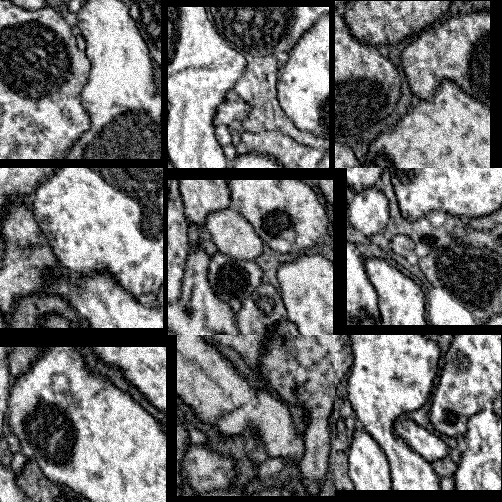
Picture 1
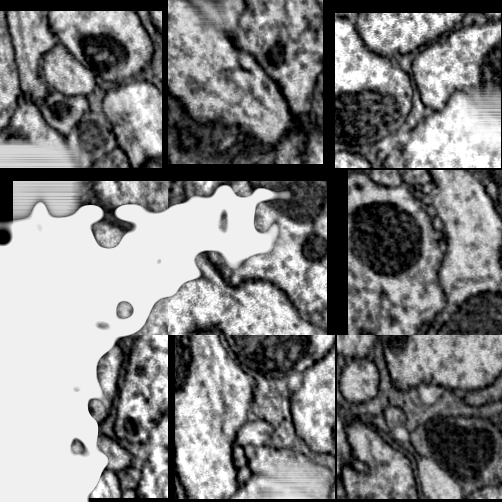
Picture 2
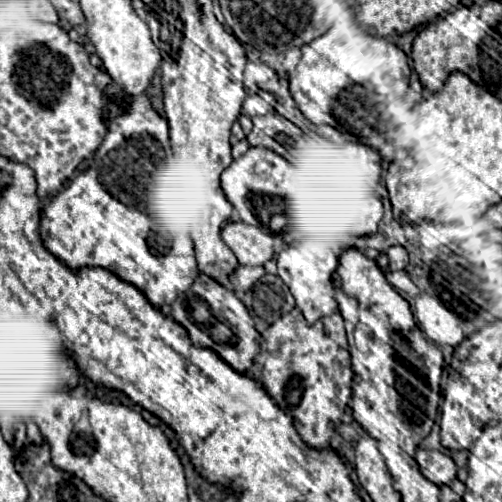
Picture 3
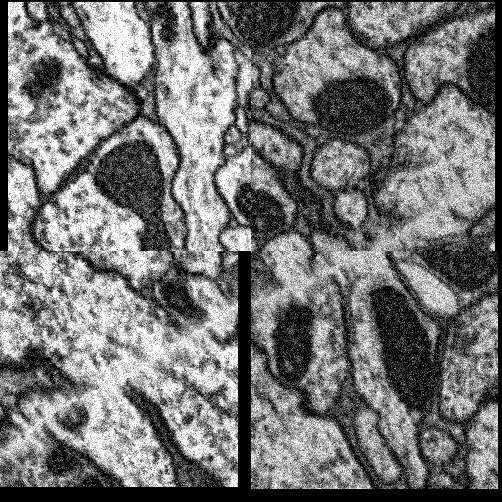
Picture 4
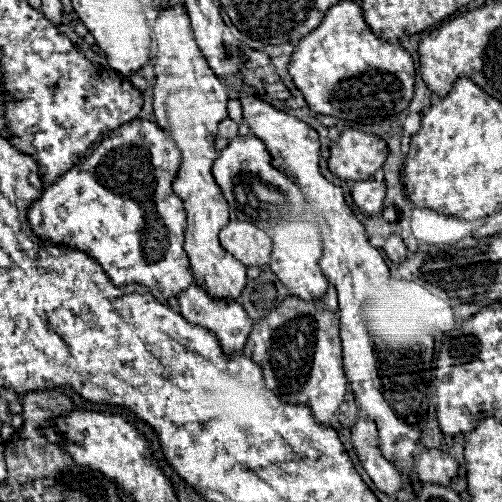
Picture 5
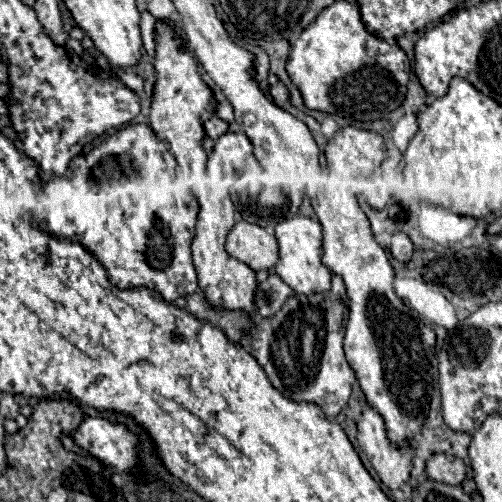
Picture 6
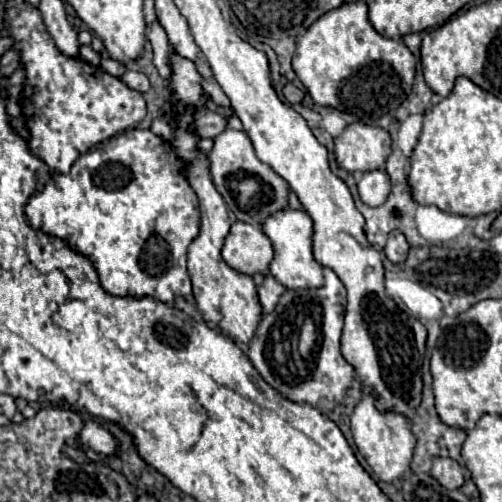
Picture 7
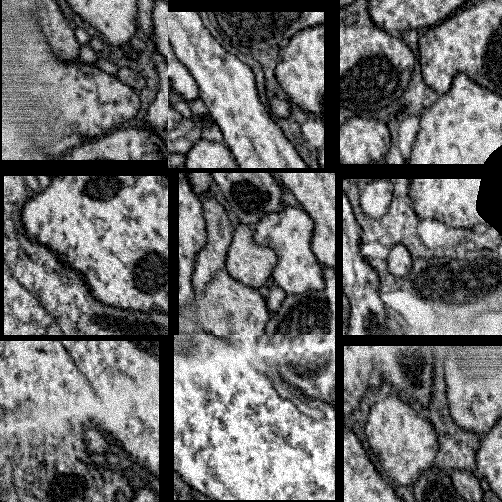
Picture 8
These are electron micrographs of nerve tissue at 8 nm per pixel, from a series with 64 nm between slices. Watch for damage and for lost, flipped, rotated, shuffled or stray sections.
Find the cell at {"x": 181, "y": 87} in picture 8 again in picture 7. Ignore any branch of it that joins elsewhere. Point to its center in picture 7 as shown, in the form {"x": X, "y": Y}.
{"x": 181, "y": 41}

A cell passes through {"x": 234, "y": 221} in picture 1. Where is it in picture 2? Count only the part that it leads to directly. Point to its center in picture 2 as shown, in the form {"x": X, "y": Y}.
{"x": 62, "y": 70}

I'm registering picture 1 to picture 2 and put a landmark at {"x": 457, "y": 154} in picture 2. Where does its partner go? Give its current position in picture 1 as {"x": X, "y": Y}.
{"x": 446, "y": 142}

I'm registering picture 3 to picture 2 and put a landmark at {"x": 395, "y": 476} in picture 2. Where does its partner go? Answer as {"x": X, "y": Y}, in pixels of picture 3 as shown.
{"x": 397, "y": 318}

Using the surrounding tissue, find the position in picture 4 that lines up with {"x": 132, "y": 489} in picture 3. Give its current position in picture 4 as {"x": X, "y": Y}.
{"x": 121, "y": 463}

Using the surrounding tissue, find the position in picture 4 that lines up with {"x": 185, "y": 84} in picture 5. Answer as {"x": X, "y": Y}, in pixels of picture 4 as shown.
{"x": 186, "y": 91}

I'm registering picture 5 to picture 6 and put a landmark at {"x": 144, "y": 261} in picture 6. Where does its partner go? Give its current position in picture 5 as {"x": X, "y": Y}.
{"x": 139, "y": 261}

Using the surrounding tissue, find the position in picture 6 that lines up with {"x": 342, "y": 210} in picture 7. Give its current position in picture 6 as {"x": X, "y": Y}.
{"x": 347, "y": 209}

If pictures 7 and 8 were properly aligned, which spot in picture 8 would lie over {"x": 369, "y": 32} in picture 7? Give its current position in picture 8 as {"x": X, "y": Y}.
{"x": 367, "y": 29}

